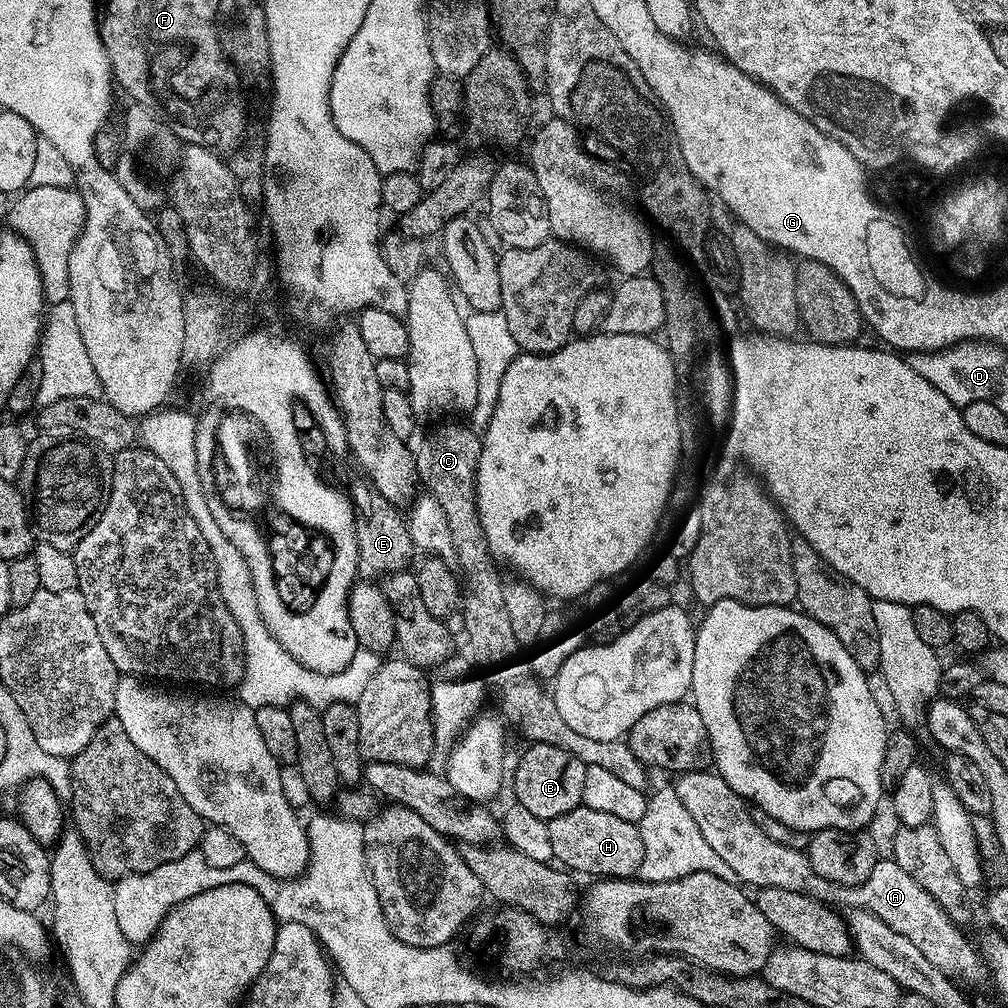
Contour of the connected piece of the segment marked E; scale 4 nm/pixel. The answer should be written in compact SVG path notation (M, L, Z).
M367 478L352 480L346 486L346 493L352 502L356 517L357 558L359 575L364 578L383 578L391 572L402 572L409 567L414 545L405 519L396 513L397 505L387 500L372 481Z

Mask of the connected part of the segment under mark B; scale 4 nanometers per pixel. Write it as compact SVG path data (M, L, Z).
M529 743L527 747L516 764L516 773L510 776L510 788L512 784L516 791L515 803L547 821L581 807L584 803L582 790L586 787L588 765L574 758L574 754L566 754L566 750L558 750L558 746Z

